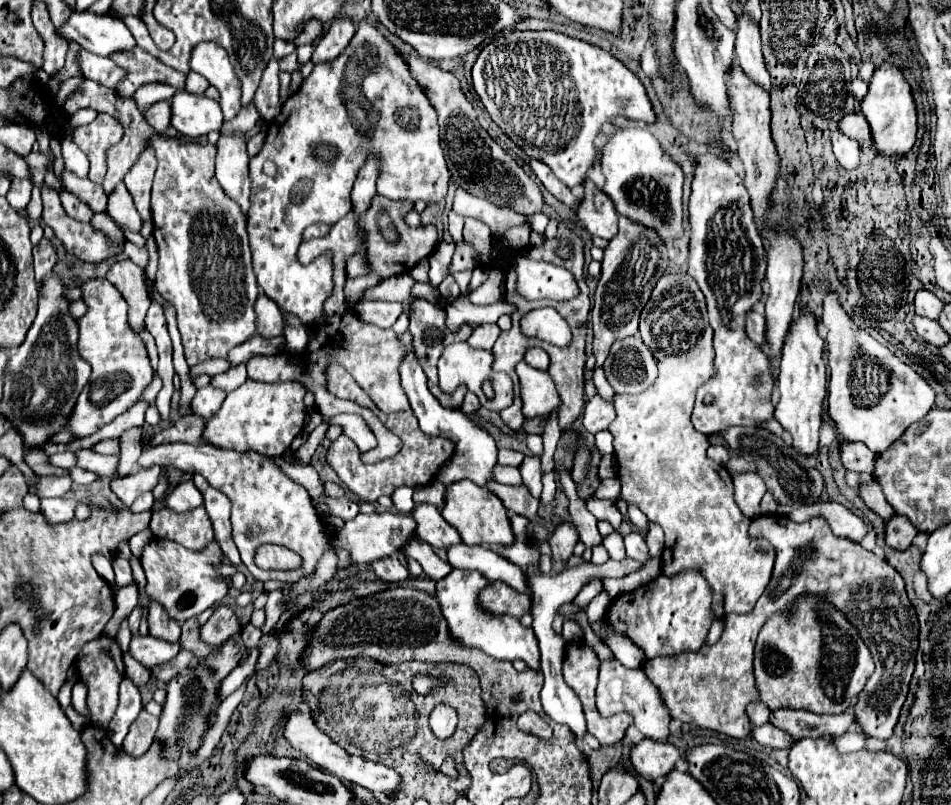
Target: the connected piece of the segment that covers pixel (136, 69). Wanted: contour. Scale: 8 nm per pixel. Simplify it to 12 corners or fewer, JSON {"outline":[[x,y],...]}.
{"outline":[[141,48],[111,54],[127,76],[115,89],[131,98],[139,86],[161,82],[185,88],[185,74]]}

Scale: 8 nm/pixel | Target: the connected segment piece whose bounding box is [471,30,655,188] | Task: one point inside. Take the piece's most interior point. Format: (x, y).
(520, 78)

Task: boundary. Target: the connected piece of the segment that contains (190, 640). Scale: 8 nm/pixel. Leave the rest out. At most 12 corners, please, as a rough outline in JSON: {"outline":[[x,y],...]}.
{"outline":[[189,618],[183,624],[183,650],[197,658],[207,656],[215,648],[199,640],[199,622]]}

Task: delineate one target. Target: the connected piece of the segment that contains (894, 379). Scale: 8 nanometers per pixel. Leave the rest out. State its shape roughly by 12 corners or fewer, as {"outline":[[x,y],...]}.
{"outline":[[823,300],[827,412],[885,452],[933,388]]}

